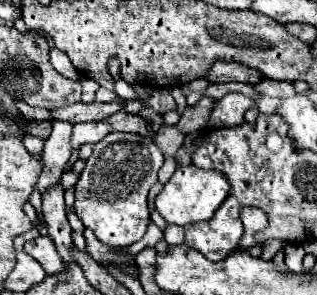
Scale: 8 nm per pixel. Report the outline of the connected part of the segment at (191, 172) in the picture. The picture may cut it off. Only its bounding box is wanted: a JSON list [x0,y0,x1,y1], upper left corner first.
[156,164,230,226]

